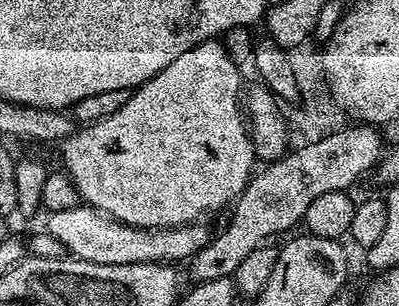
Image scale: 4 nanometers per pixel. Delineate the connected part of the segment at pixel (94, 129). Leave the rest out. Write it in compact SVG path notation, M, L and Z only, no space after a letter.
M218 39L206 40L193 50L185 50L181 58L176 58L174 62L169 62L165 70L161 70L157 75L145 81L141 87L134 89L128 95L125 106L109 118L101 118L101 122L80 127L67 140L62 141L63 165L62 171L77 186L82 203L91 205L97 210L111 216L114 220L119 220L122 224L128 224L134 228L179 228L183 224L194 224L202 221L202 216L207 216L210 212L219 212L223 207L234 205L235 199L245 190L245 186L251 180L257 168L257 157L255 147L251 141L249 125L245 119L244 109L241 107L241 88L239 92L239 68L235 65L233 57L227 53L227 48Z

